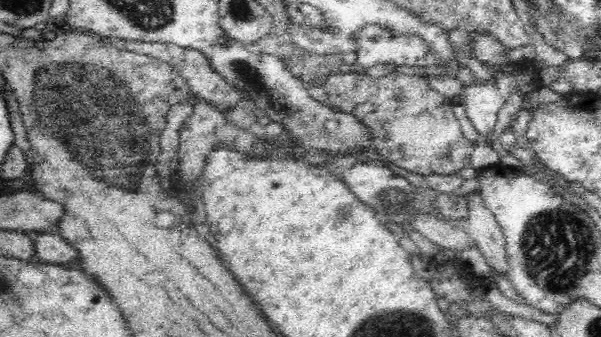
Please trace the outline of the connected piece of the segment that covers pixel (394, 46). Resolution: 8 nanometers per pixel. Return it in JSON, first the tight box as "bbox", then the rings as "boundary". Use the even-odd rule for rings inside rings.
{"bbox":[352,24,462,69],"boundary":[[[366,24],[364,28],[356,30],[356,34],[352,36],[352,39],[355,42],[357,64],[366,69],[386,63],[394,63],[398,66],[449,66],[450,68],[452,64],[460,64],[460,60],[462,60],[456,46],[453,47],[453,55],[449,59],[444,59],[440,57],[440,53],[432,49],[432,45],[420,34],[416,32],[397,34],[394,30],[383,28],[379,24]]]}

